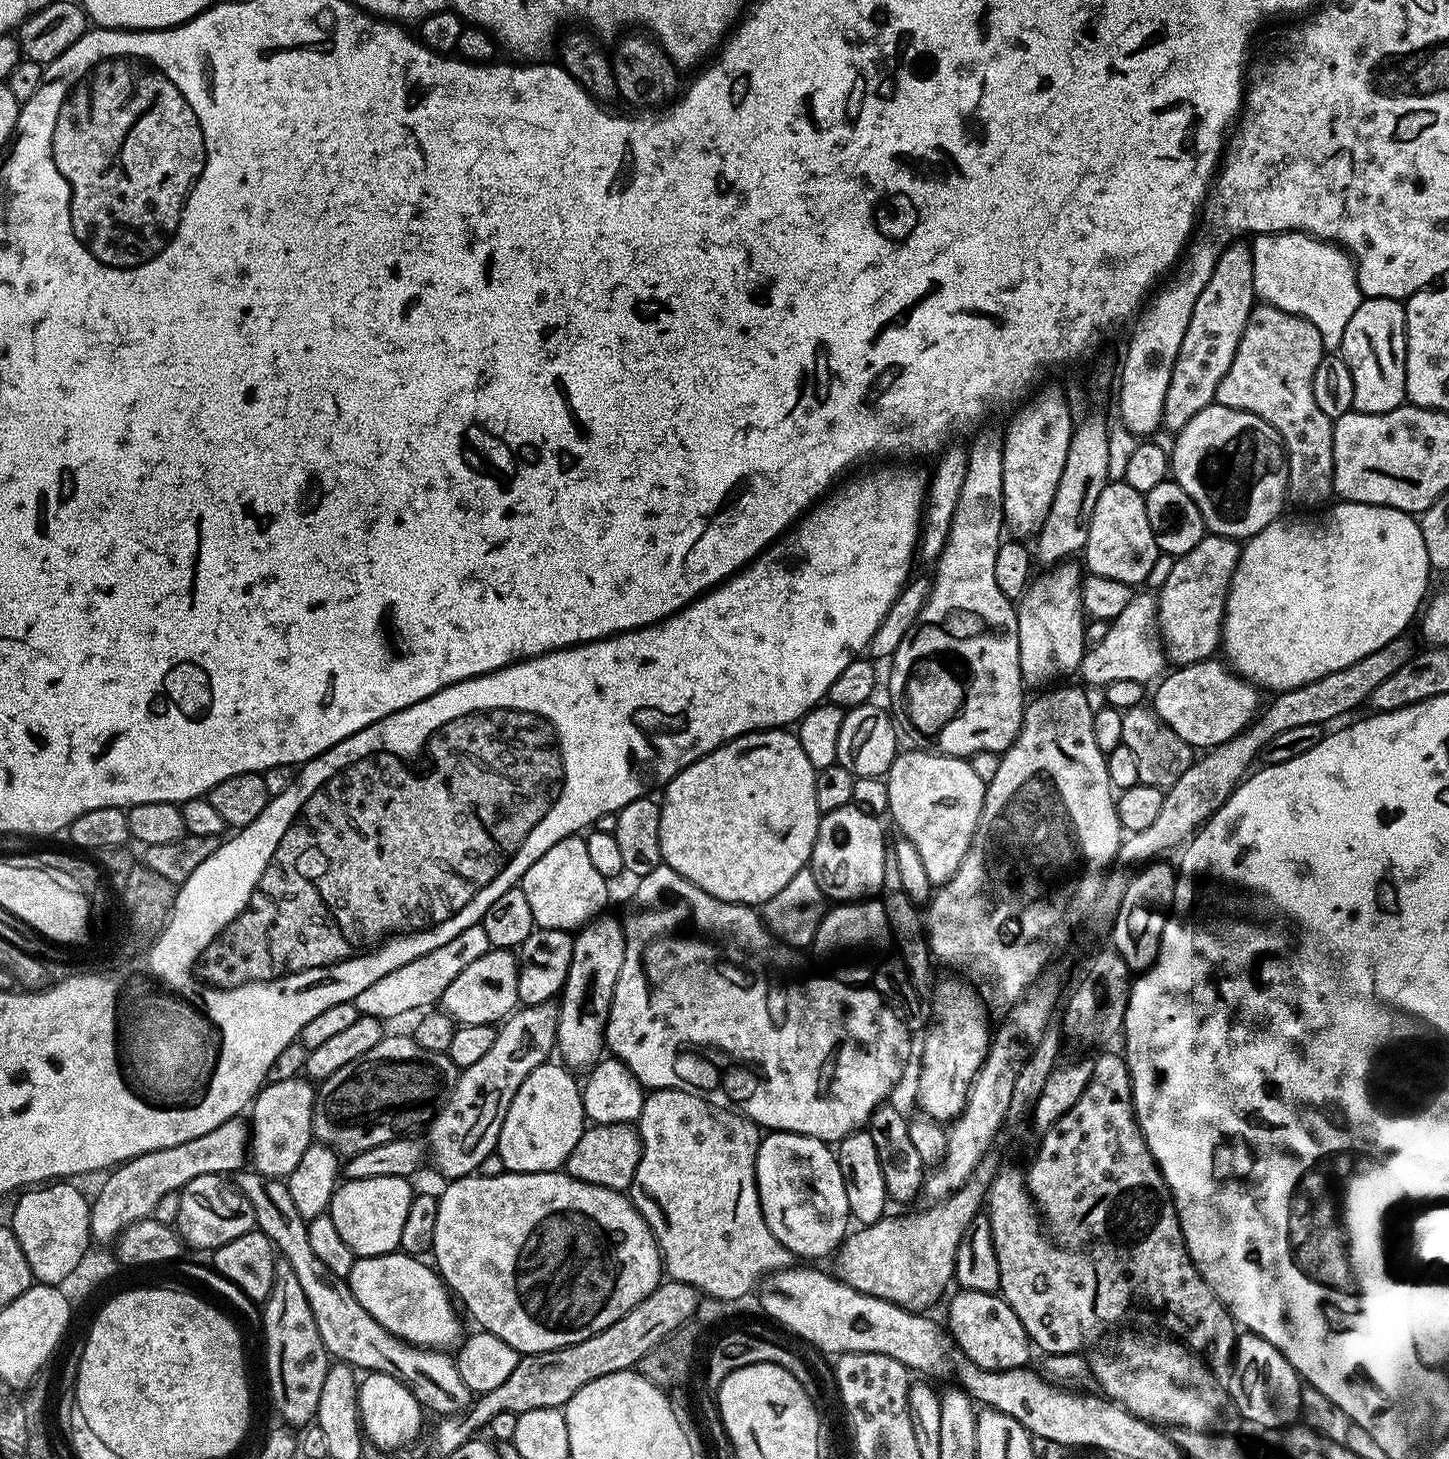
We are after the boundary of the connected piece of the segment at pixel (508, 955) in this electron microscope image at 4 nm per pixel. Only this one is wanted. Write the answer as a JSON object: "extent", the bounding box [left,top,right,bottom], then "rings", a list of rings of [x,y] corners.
{"extent":[438,949,519,1025],"rings":[[[493,949],[484,953],[475,962],[470,962],[466,969],[462,970],[450,986],[440,996],[438,1004],[445,1015],[459,1025],[497,1025],[500,1021],[507,1019],[517,1009],[519,1000],[517,998],[517,980],[519,959],[511,949]]]}

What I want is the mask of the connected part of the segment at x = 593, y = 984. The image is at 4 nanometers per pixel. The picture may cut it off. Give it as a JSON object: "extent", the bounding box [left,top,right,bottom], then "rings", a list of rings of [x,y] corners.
{"extent":[556,914,626,1069],"rings":[[[601,914],[589,920],[575,933],[572,942],[570,970],[566,974],[564,988],[558,997],[558,1022],[556,1023],[556,1047],[559,1059],[569,1069],[591,1069],[605,1055],[604,1031],[608,1025],[610,1006],[614,998],[614,986],[626,958],[624,925],[609,914]]]}

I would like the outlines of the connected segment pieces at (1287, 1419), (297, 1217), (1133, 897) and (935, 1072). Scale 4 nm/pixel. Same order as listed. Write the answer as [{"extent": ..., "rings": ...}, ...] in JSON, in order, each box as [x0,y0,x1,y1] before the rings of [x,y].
[{"extent":[1226,1331,1302,1429],"rings":[[[1245,1331],[1237,1335],[1236,1347],[1232,1353],[1230,1369],[1232,1377],[1226,1380],[1229,1396],[1241,1417],[1260,1428],[1287,1429],[1301,1419],[1300,1394],[1302,1381],[1300,1375],[1290,1366],[1290,1362],[1266,1338]]]},{"extent":[254,1204,458,1414],"rings":[[[274,1204],[254,1208],[256,1228],[267,1234],[273,1248],[293,1267],[306,1294],[306,1302],[310,1302],[310,1310],[314,1310],[314,1322],[329,1357],[356,1370],[364,1368],[365,1373],[381,1372],[398,1378],[425,1409],[434,1406],[434,1414],[440,1408],[452,1408],[456,1411],[458,1366],[455,1359],[444,1350],[418,1348],[414,1344],[407,1344],[404,1340],[391,1336],[378,1321],[370,1318],[370,1314],[362,1310],[358,1298],[354,1298],[347,1279],[338,1274],[330,1274],[330,1270],[326,1270],[324,1263],[315,1256],[314,1249],[310,1247],[308,1221],[302,1218],[302,1214],[298,1214],[294,1204],[286,1204],[284,1212],[286,1216],[280,1216]]]},{"extent":[1110,862,1177,962],"rings":[[[1152,862],[1147,865],[1148,870],[1142,874],[1135,874],[1129,879],[1126,893],[1119,904],[1118,918],[1115,919],[1110,939],[1113,948],[1122,959],[1135,962],[1145,960],[1151,962],[1156,959],[1160,948],[1162,930],[1171,911],[1173,898],[1176,894],[1177,875],[1168,864]]]},{"extent":[916,980,990,1122],"rings":[[[944,980],[936,988],[936,1021],[927,1025],[924,1049],[920,1052],[920,1077],[916,1080],[916,1100],[919,1111],[941,1122],[951,1122],[959,1116],[968,1097],[972,1080],[978,1074],[988,1053],[990,1027],[984,1013],[985,1001],[963,988],[956,980]]]}]

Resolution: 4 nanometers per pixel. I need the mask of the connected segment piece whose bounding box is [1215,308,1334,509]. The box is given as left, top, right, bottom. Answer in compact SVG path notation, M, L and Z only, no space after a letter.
M1277 308L1273 312L1258 311L1248 320L1250 326L1238 342L1234 362L1230 362L1226 378L1218 382L1215 403L1254 414L1278 430L1288 458L1287 499L1315 509L1334 496L1334 421L1314 402L1314 370L1326 355L1324 343L1310 322L1301 316L1286 318Z

